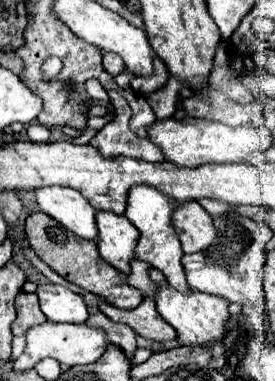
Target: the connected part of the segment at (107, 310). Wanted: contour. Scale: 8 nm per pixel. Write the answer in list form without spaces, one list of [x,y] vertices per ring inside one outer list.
[[[147,296],[133,310],[121,310],[121,308],[109,304],[109,302],[101,302],[101,312],[105,316],[109,316],[113,322],[123,322],[123,324],[131,326],[143,338],[157,340],[157,342],[167,342],[167,340],[177,338],[175,328],[171,324],[167,324],[161,318],[161,314],[157,312],[153,296]]]

